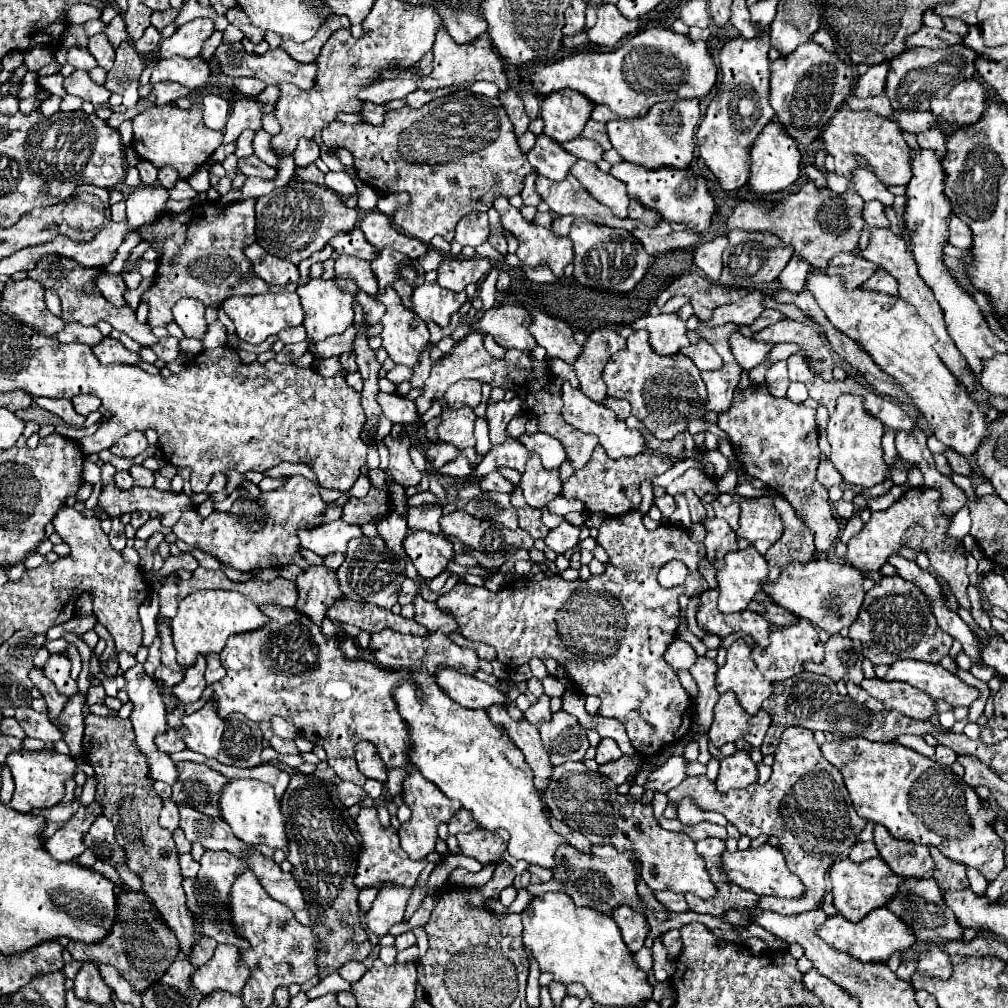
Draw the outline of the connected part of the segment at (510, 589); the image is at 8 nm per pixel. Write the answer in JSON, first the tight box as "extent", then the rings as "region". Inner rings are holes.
{"extent":[437,511,709,757],"region":[[[629,511],[625,515],[607,519],[599,527],[597,541],[609,555],[609,563],[605,565],[605,573],[601,575],[591,575],[585,581],[565,581],[559,575],[551,577],[551,581],[515,579],[497,593],[489,591],[485,585],[475,587],[459,581],[449,593],[437,599],[437,607],[451,609],[465,638],[483,641],[495,647],[497,659],[511,673],[521,665],[527,665],[533,657],[555,659],[573,679],[577,691],[581,691],[583,695],[595,695],[603,701],[599,715],[619,719],[625,725],[633,747],[641,755],[651,757],[657,755],[665,745],[679,741],[687,731],[691,731],[691,697],[679,683],[677,673],[665,663],[663,653],[665,647],[673,641],[679,627],[677,597],[683,593],[701,593],[709,585],[699,573],[699,563],[705,559],[705,545],[693,543],[687,530],[673,525],[659,525],[655,531],[647,531],[641,523],[641,517],[643,515],[637,511]],[[669,559],[681,559],[689,567],[687,581],[673,589],[665,589],[657,583],[657,571]]]}

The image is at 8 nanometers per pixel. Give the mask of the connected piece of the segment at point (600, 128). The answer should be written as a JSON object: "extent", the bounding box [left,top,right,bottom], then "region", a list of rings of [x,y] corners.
{"extent":[583,119,611,151],"region":[[[589,119],[587,125],[585,125],[585,131],[583,131],[583,137],[597,141],[605,151],[611,149],[611,143],[609,143],[609,137],[607,137],[607,131],[605,131],[605,123]]]}

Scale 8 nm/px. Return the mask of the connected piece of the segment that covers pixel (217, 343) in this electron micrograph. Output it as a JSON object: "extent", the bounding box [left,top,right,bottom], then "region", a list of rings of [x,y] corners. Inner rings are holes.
{"extent":[203,320,227,350],"region":[[[216,320],[209,325],[208,331],[203,339],[204,349],[213,350],[227,344],[227,333],[223,324]]]}

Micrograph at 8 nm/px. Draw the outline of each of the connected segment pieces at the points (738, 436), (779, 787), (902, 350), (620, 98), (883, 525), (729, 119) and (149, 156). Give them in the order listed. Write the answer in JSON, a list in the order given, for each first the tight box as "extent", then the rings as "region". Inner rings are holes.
[{"extent":[719,385,839,551],"region":[[[749,385],[735,393],[729,411],[719,415],[719,429],[723,429],[739,455],[737,461],[743,465],[747,477],[761,479],[768,488],[779,491],[793,509],[797,517],[813,531],[815,549],[829,551],[839,537],[839,523],[833,515],[827,489],[815,479],[819,465],[819,445],[817,445],[817,423],[815,411],[807,409],[803,403],[793,403],[787,397],[773,397],[761,385]]]},{"extent":[667,727,867,915],"region":[[[787,727],[783,731],[781,743],[775,751],[773,775],[765,785],[755,783],[745,791],[719,793],[707,775],[697,775],[687,777],[679,787],[667,793],[669,803],[675,805],[679,805],[685,797],[691,797],[703,811],[723,813],[727,821],[741,831],[741,835],[749,835],[753,839],[759,833],[765,833],[779,839],[779,849],[787,859],[789,871],[793,871],[805,885],[805,895],[801,895],[801,899],[761,897],[761,907],[783,915],[817,909],[825,893],[827,869],[857,841],[867,823],[855,813],[841,773],[821,759],[813,731],[805,727]]]},{"extent":[803,271,989,457],"region":[[[809,271],[803,289],[811,291],[817,305],[825,311],[827,319],[845,335],[849,335],[853,341],[857,341],[871,357],[873,361],[891,377],[895,377],[897,383],[903,385],[903,391],[909,393],[909,397],[915,401],[915,405],[919,407],[919,411],[925,415],[931,431],[935,433],[935,437],[953,447],[957,453],[969,457],[971,453],[975,453],[975,449],[979,447],[981,439],[989,433],[987,431],[987,423],[985,423],[985,415],[979,411],[977,403],[971,399],[971,395],[957,383],[955,375],[945,367],[945,363],[939,359],[937,351],[933,349],[933,345],[937,343],[937,337],[933,333],[933,329],[929,329],[925,325],[925,321],[917,315],[915,307],[893,297],[893,295],[885,295],[885,293],[877,293],[877,291],[867,291],[863,287],[855,287],[855,289],[845,289],[845,279],[841,275],[825,275],[821,271]]]},{"extent":[531,29,717,117],"region":[[[645,29],[637,35],[627,37],[621,47],[609,53],[579,51],[549,65],[535,65],[531,71],[531,85],[541,97],[569,87],[583,93],[593,103],[607,105],[619,117],[645,115],[645,111],[649,111],[649,107],[659,101],[691,99],[691,97],[701,99],[713,89],[715,81],[717,81],[717,67],[707,51],[705,41],[693,41],[689,35],[679,35],[679,33],[673,33],[671,29]]]},{"extent":[845,487,971,609],"region":[[[913,487],[905,491],[903,497],[897,499],[889,509],[871,513],[871,519],[865,523],[865,527],[849,539],[845,561],[861,569],[863,573],[871,573],[871,571],[879,571],[889,561],[891,555],[901,555],[905,559],[915,561],[917,555],[925,551],[933,571],[949,583],[959,605],[971,609],[971,603],[967,599],[967,585],[969,585],[969,577],[965,573],[967,561],[965,561],[965,553],[961,551],[961,539],[947,535],[951,517],[941,513],[939,503],[941,503],[941,495],[935,489]]]},{"extent":[695,29,775,191],"region":[[[759,29],[757,37],[753,39],[729,39],[719,53],[721,85],[717,95],[709,101],[705,119],[701,121],[695,137],[699,157],[715,173],[725,191],[741,189],[749,181],[749,149],[761,129],[775,117],[775,111],[769,105],[769,41],[769,29]]]},{"extent":[133,103,223,179],"region":[[[173,103],[153,105],[133,119],[133,133],[133,149],[141,159],[151,161],[157,169],[163,165],[175,167],[181,179],[187,179],[193,171],[197,171],[223,143],[221,131],[205,127],[201,103],[193,103],[191,109],[179,109]]]}]

